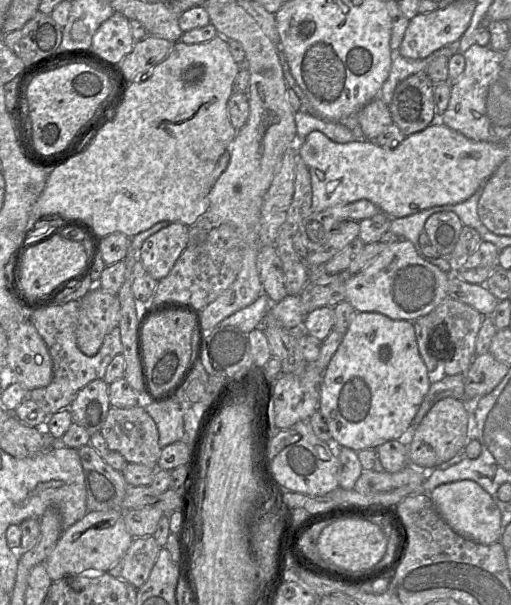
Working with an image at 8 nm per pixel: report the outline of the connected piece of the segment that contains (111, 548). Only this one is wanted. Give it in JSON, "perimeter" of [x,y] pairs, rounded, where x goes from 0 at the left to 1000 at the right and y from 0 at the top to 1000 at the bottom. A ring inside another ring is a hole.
{"perimeter":[[[172,845],[160,858],[123,876],[84,932],[104,962],[174,940],[207,945],[241,919],[260,891],[247,874],[243,845]]]}

